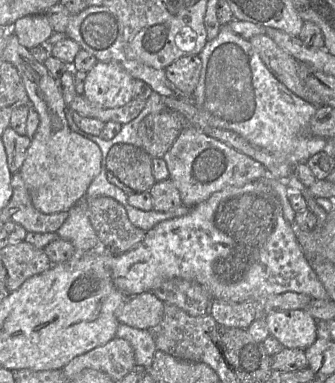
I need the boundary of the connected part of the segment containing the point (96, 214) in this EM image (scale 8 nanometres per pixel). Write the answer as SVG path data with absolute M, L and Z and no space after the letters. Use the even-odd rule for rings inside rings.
M108 196L89 203L89 218L101 244L112 254L122 254L140 244L146 232L134 226L125 207Z

